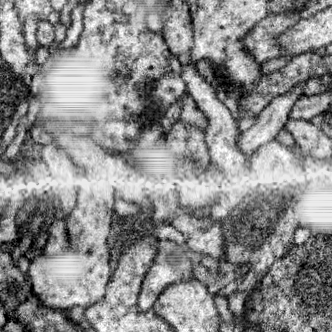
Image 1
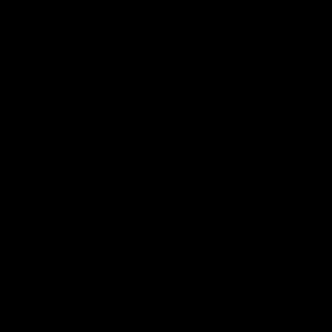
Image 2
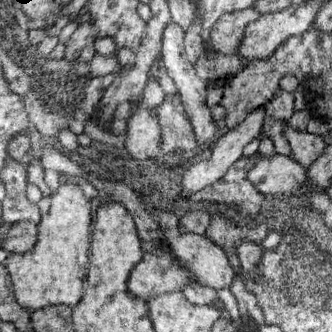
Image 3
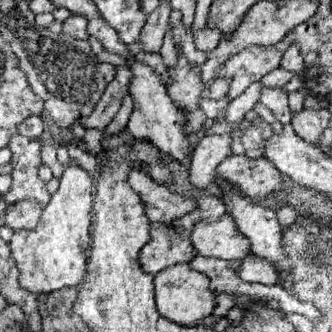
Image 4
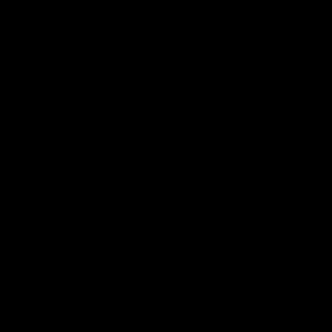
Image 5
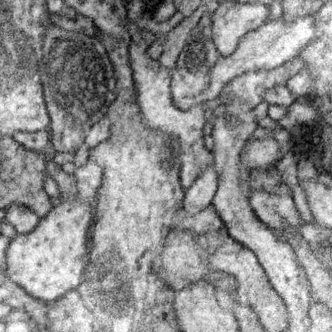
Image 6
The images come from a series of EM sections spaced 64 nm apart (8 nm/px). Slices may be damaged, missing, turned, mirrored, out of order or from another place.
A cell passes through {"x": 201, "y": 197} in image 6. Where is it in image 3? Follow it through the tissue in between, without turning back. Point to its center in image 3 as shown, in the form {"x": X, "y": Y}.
{"x": 225, "y": 154}

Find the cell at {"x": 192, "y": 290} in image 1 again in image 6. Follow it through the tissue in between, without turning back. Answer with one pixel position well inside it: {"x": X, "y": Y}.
{"x": 205, "y": 315}

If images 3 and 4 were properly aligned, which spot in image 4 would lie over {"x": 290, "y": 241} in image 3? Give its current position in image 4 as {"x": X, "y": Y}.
{"x": 300, "y": 208}

